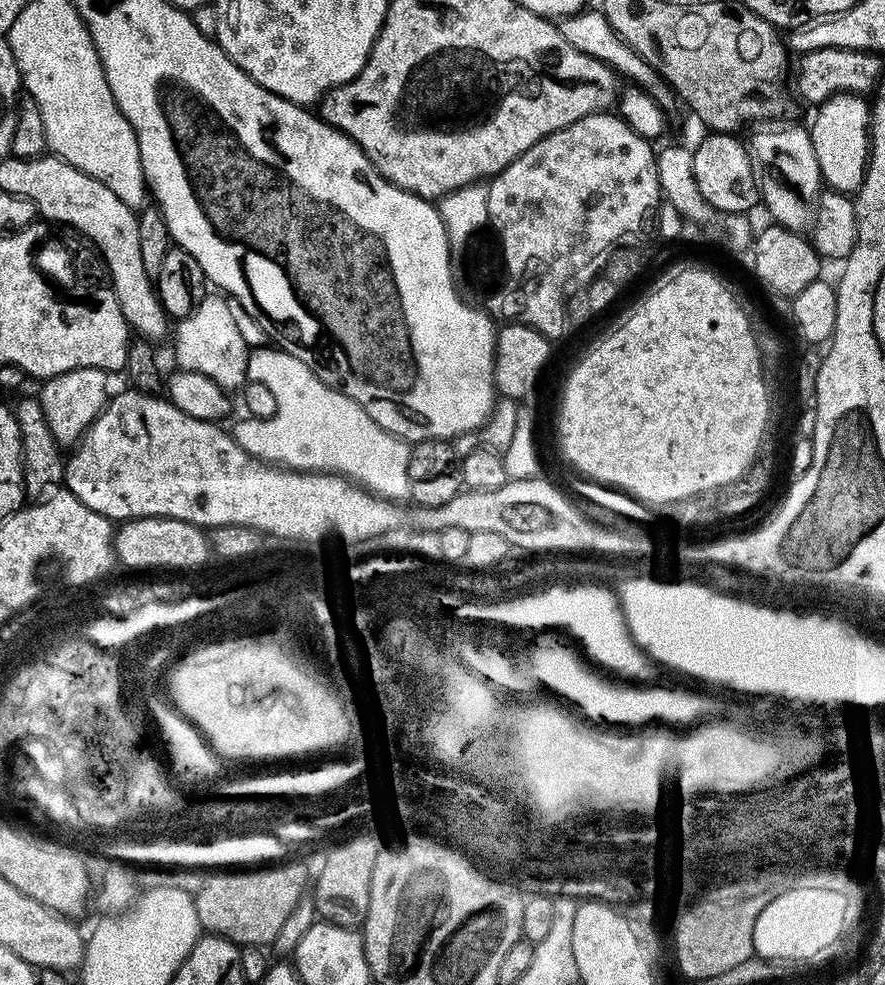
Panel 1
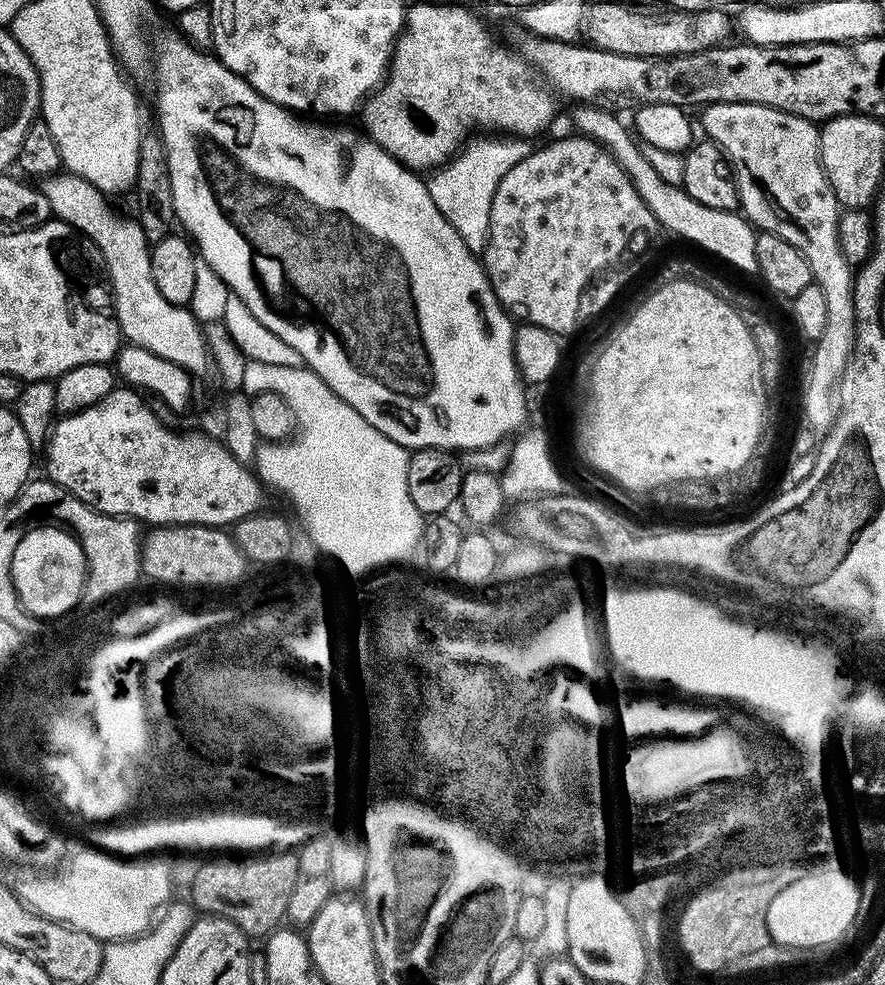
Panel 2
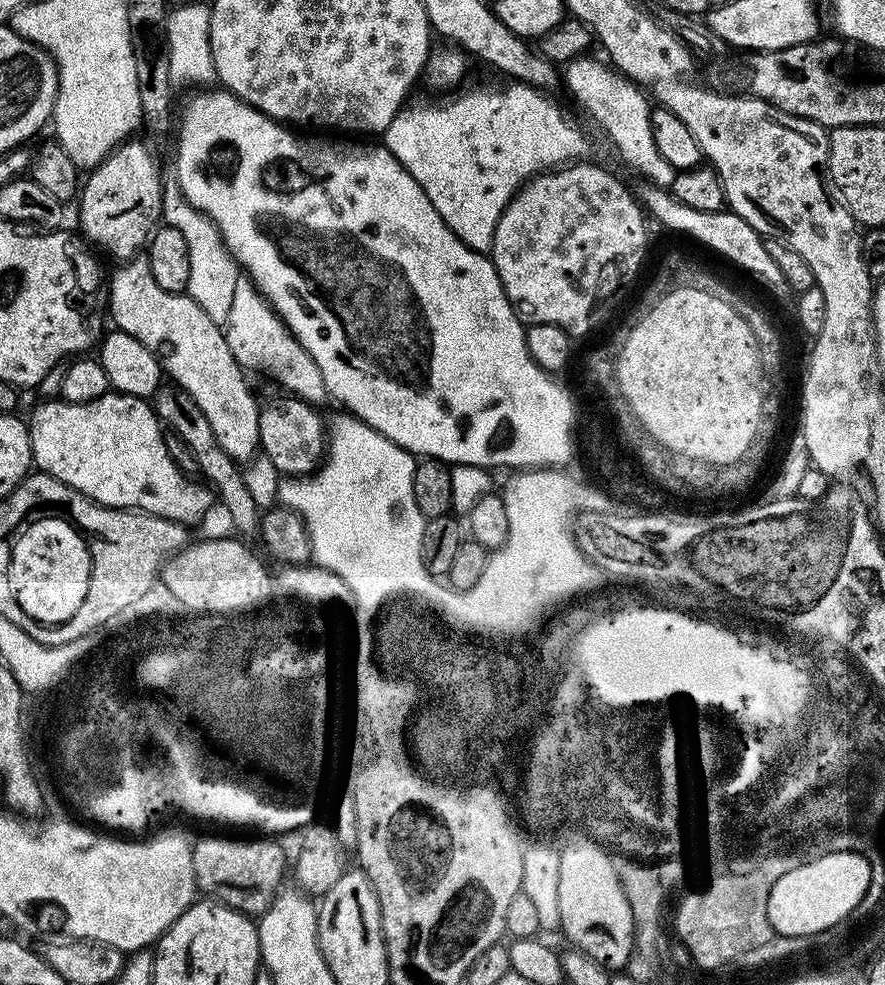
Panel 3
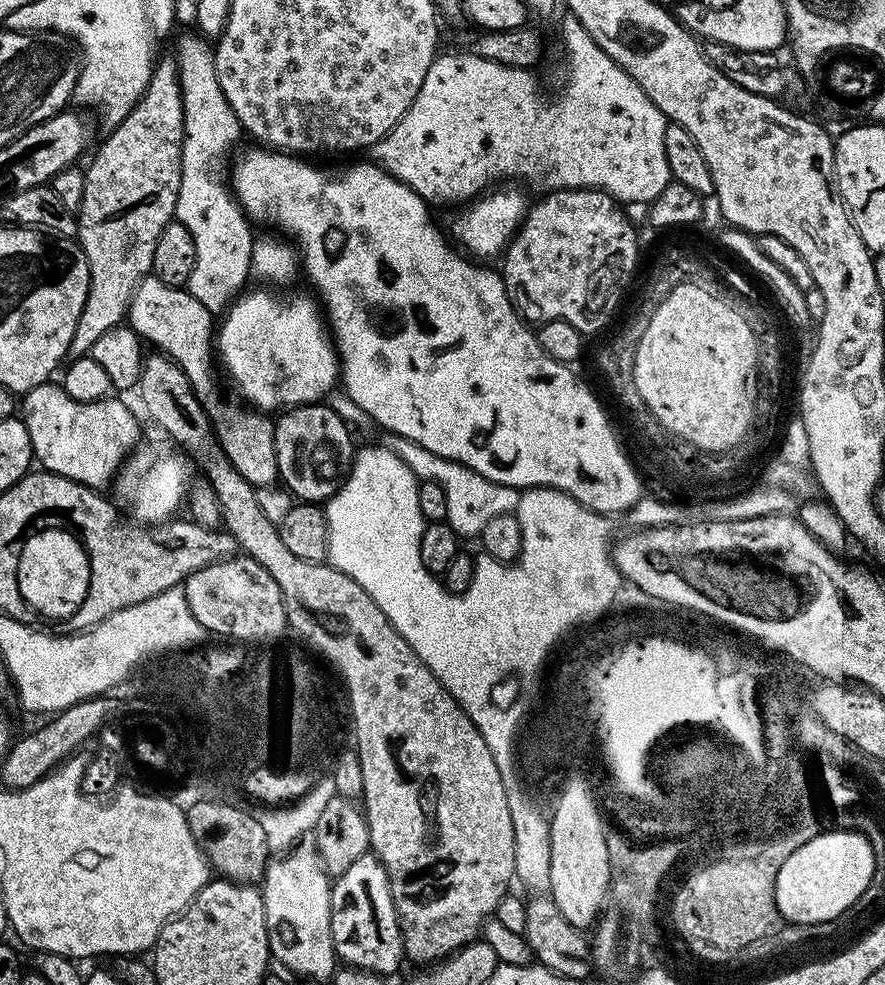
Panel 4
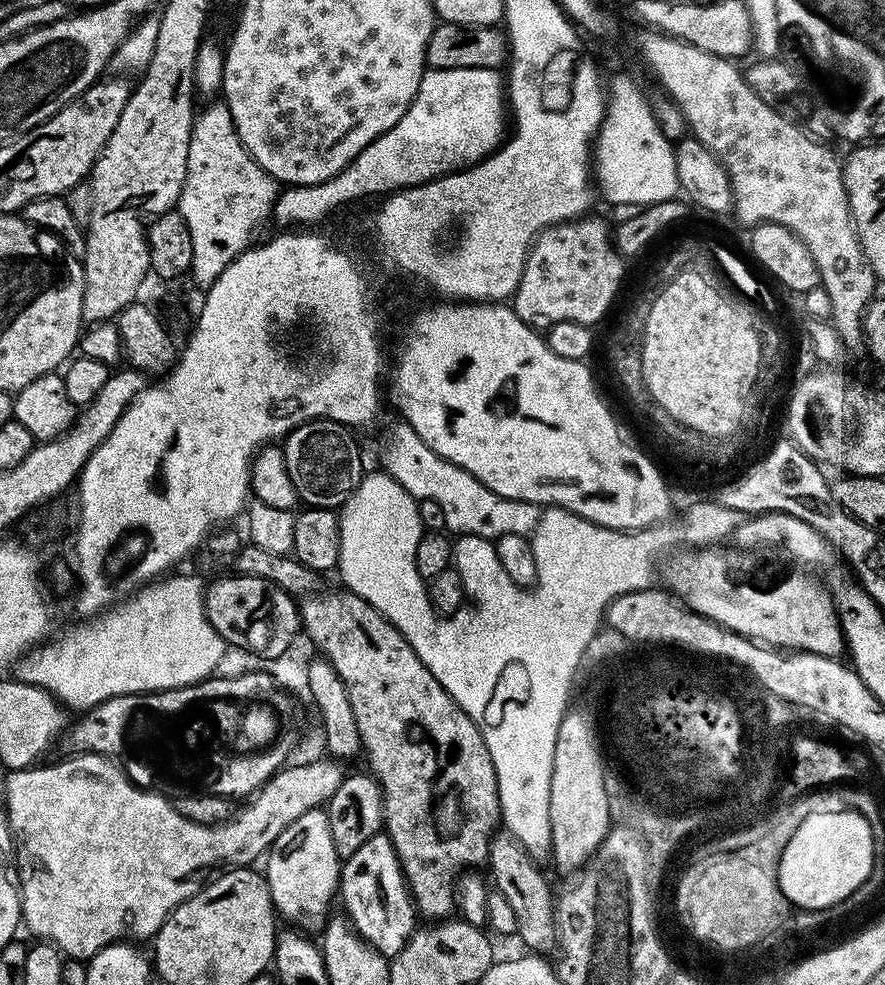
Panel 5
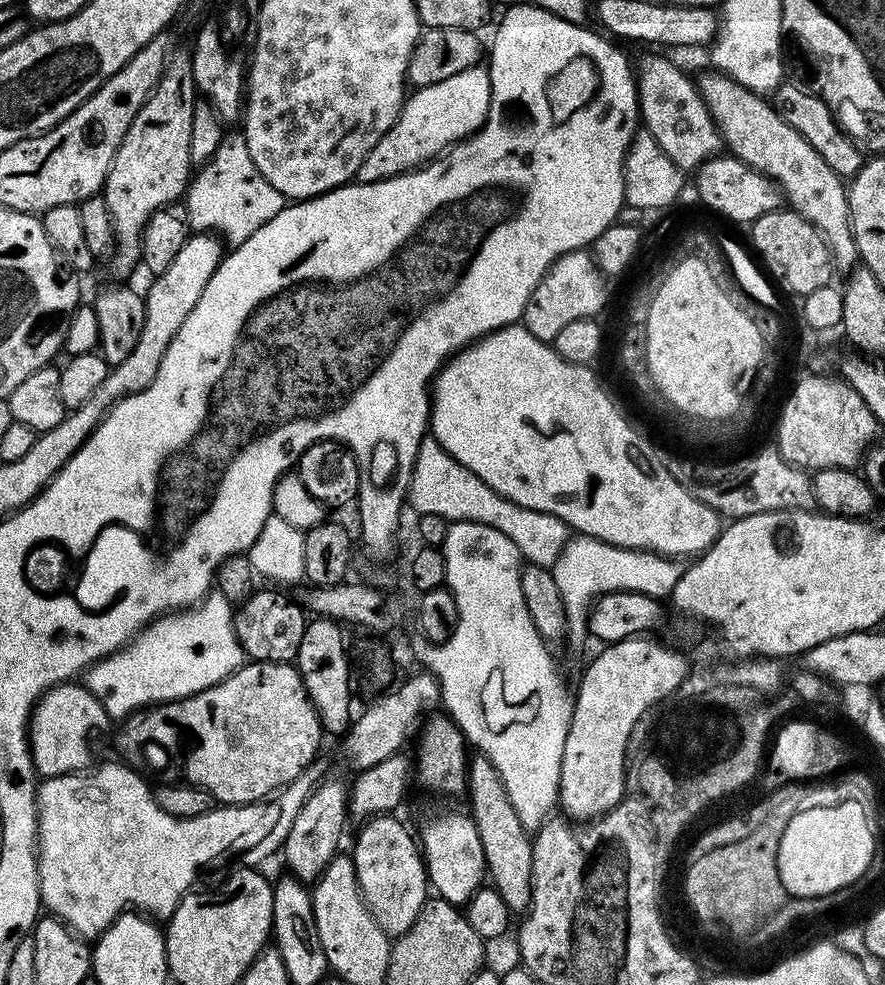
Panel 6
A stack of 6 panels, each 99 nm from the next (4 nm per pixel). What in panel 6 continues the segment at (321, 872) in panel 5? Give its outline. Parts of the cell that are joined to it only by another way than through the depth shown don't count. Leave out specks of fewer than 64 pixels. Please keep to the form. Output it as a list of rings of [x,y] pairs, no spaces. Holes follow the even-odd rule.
[[[330,779],[317,784],[313,792],[309,794],[284,840],[282,855],[284,854],[289,870],[300,879],[297,880],[300,882],[315,882],[321,872],[326,870],[328,863],[338,855],[339,848],[336,847],[340,844],[344,823],[349,823],[350,820],[348,814],[349,785],[343,784],[340,780]]]

